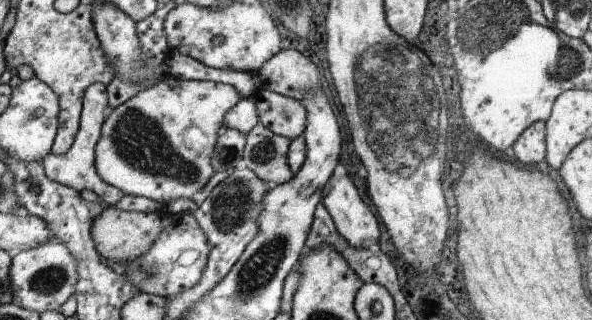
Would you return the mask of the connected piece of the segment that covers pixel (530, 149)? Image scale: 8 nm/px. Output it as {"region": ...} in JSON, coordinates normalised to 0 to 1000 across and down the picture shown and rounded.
{"region":[[[910,378],[890,400],[865,466],[873,503],[887,516],[904,516],[922,500],[922,384]]]}

